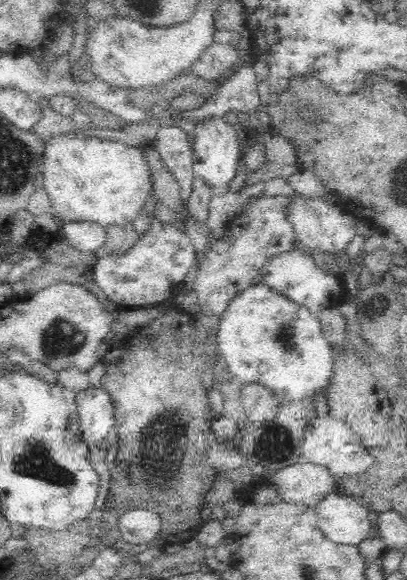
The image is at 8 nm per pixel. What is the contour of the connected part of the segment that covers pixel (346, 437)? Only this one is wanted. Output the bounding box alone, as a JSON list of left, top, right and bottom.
[301,412,376,479]

